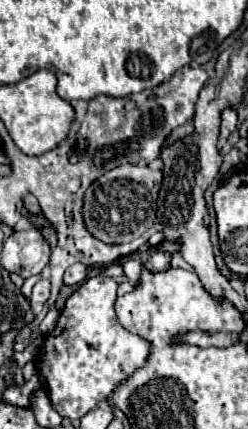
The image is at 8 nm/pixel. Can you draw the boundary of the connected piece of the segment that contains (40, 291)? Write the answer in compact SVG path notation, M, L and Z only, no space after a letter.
M47 278L39 280L35 286L33 286L33 294L31 294L31 302L33 304L45 304L49 300L49 294L51 294L51 284Z

